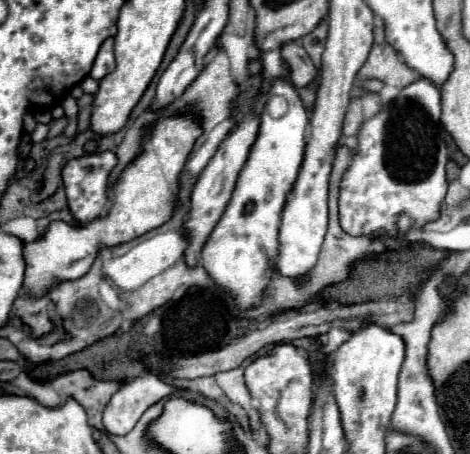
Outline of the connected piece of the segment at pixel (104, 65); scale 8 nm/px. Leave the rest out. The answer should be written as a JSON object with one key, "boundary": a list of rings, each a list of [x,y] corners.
{"boundary":[[[114,38],[104,40],[104,44],[100,46],[100,52],[92,64],[90,76],[94,80],[102,80],[106,74],[110,74],[114,70]]]}

